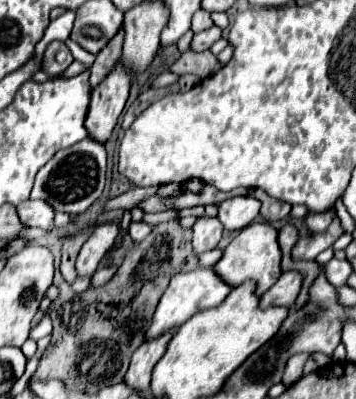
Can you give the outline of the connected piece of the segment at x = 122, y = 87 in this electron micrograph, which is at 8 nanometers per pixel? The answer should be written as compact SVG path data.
M123 63L99 83L99 87L91 95L91 105L85 119L85 129L91 139L99 143L107 143L113 135L117 119L125 107L131 87L131 73L125 71Z

